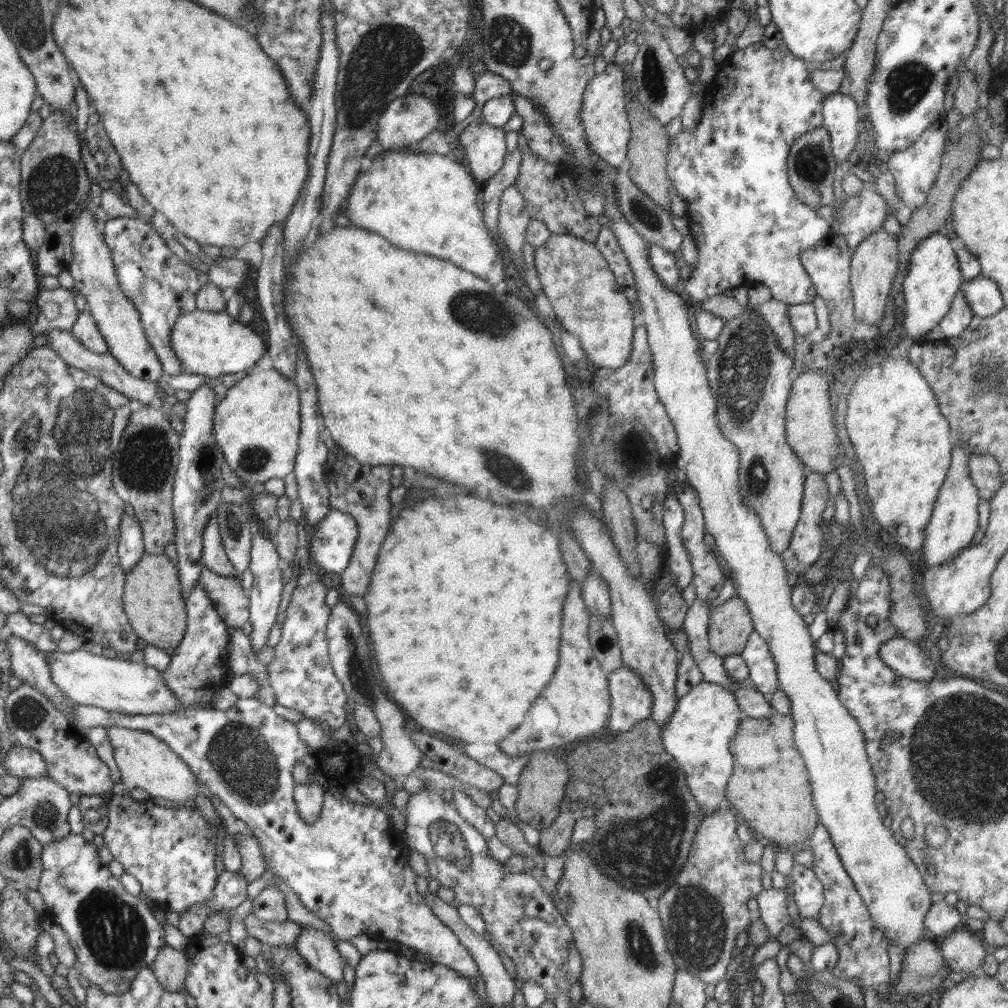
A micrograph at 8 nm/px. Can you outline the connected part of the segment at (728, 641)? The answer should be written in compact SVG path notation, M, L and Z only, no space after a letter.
M738 596L731 597L710 612L707 637L714 654L725 659L740 655L753 630L747 604Z

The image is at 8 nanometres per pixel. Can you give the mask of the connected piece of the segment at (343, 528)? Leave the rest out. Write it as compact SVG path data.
M330 509L311 534L309 558L322 573L338 578L348 566L357 538L358 525L353 517Z

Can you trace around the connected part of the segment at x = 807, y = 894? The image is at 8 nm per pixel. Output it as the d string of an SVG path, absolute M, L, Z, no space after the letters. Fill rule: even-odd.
M798 863L794 864L791 877L799 913L806 916L805 918L817 921L824 904L823 884L817 879L812 869Z

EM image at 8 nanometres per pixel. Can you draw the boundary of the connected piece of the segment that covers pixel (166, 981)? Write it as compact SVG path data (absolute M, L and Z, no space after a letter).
M168 945L160 948L151 969L164 988L172 992L184 992L188 974L187 953Z

